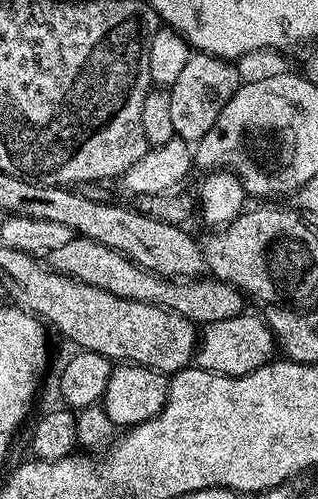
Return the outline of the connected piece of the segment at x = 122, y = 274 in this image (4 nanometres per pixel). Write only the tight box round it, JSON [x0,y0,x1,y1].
[54,235,243,323]

